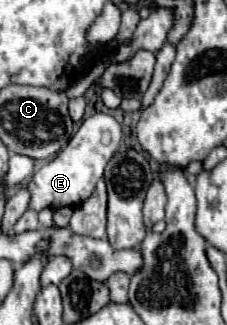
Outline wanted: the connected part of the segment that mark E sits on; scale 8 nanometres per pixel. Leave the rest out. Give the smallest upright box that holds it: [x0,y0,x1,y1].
[27,112,123,212]

